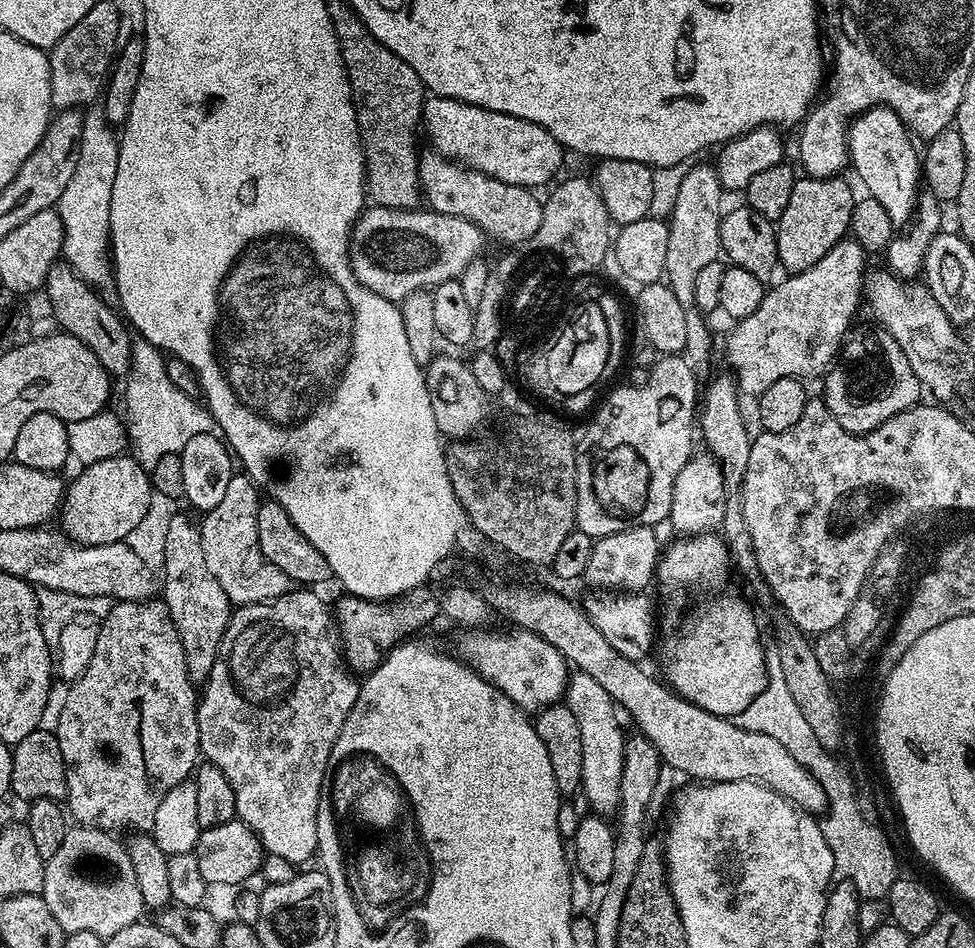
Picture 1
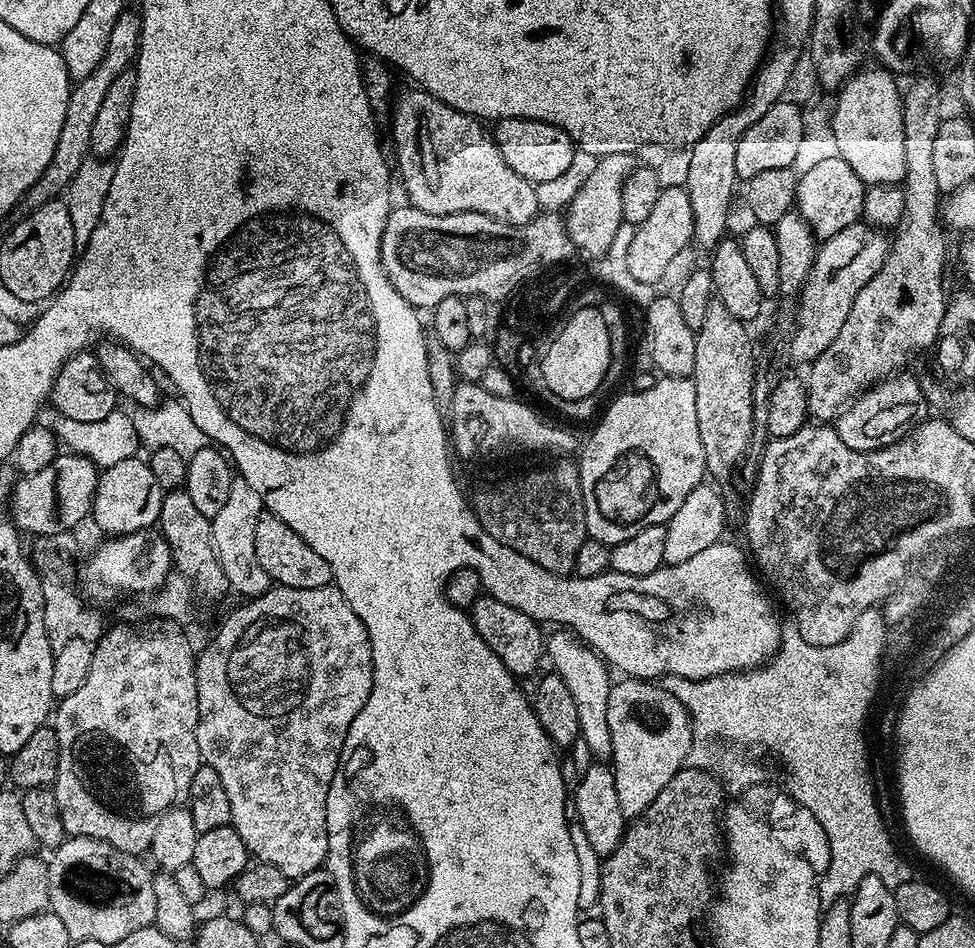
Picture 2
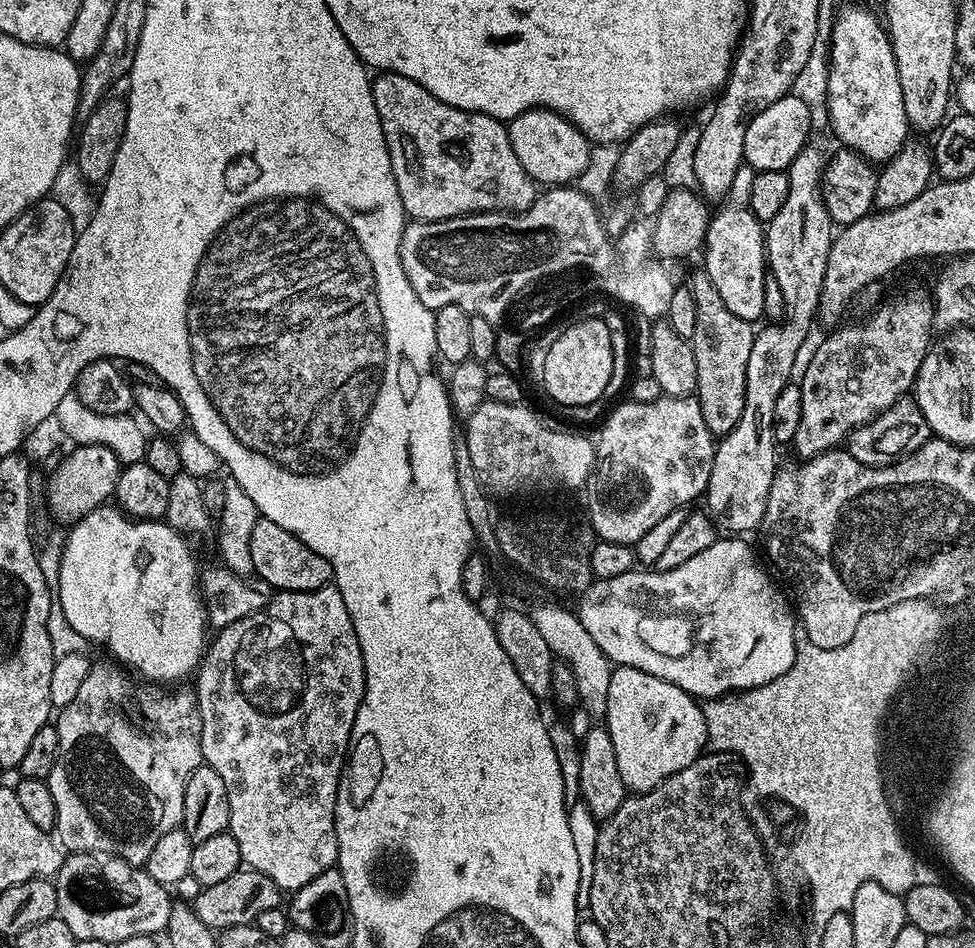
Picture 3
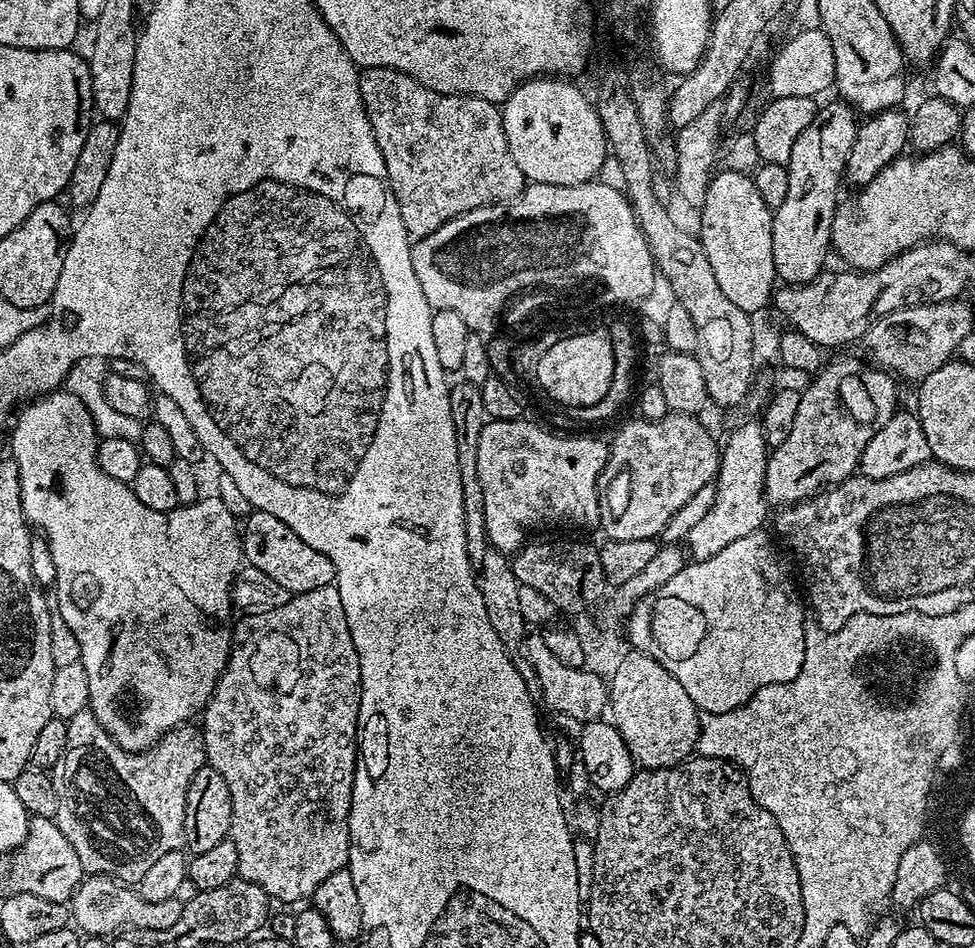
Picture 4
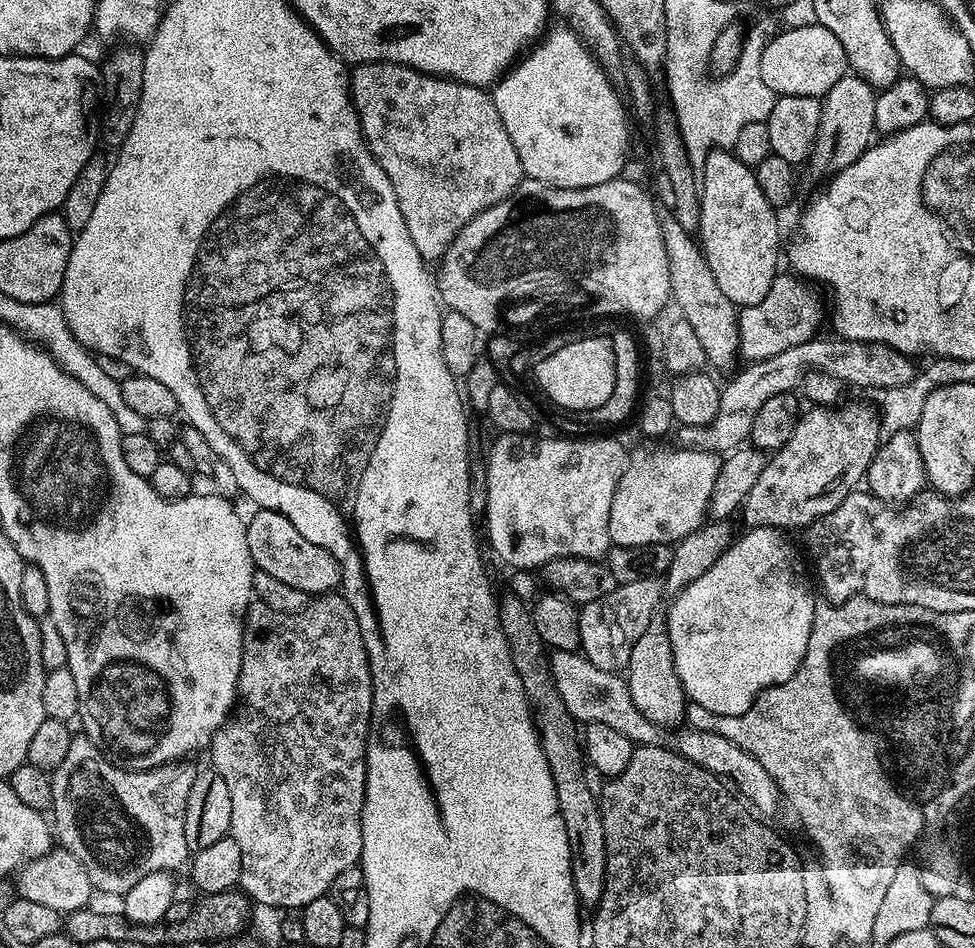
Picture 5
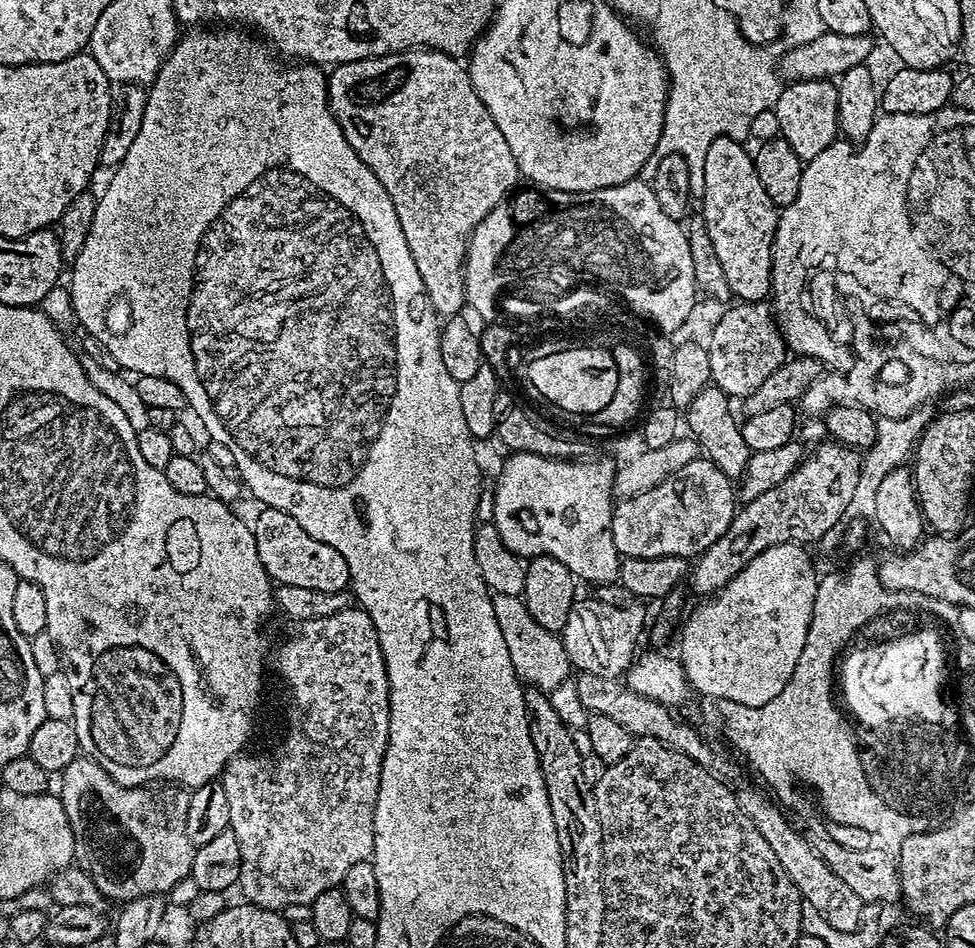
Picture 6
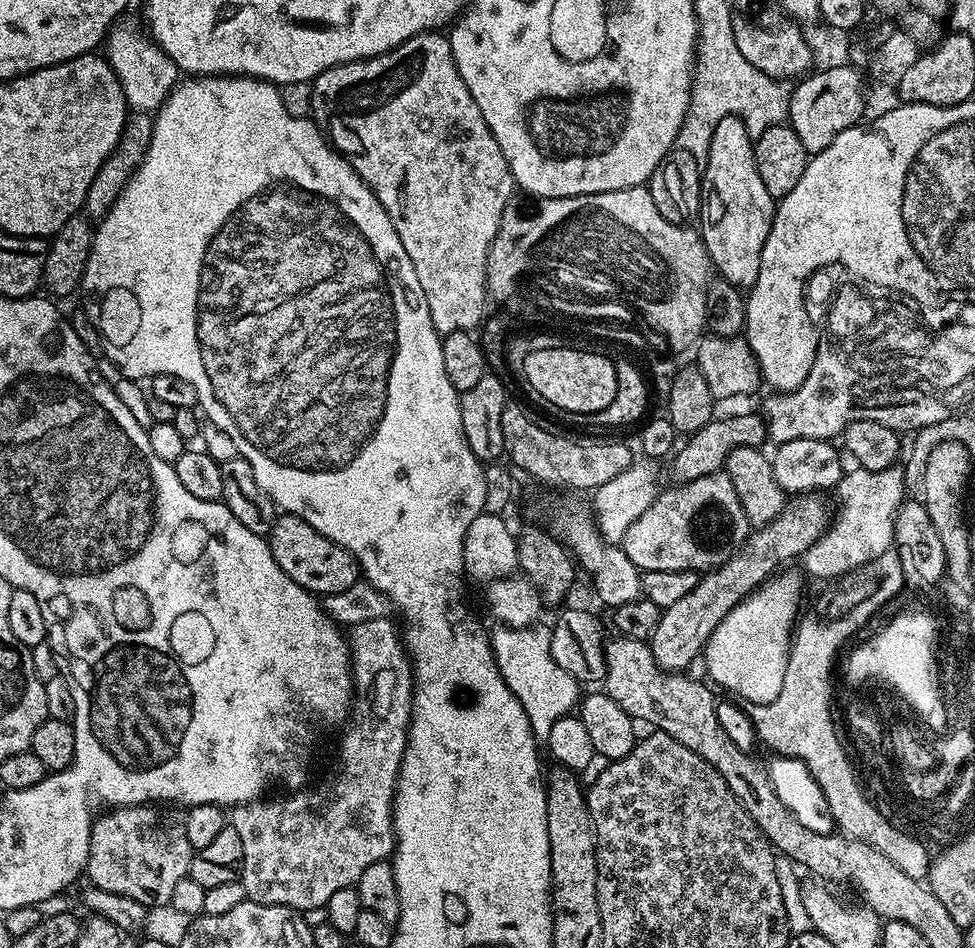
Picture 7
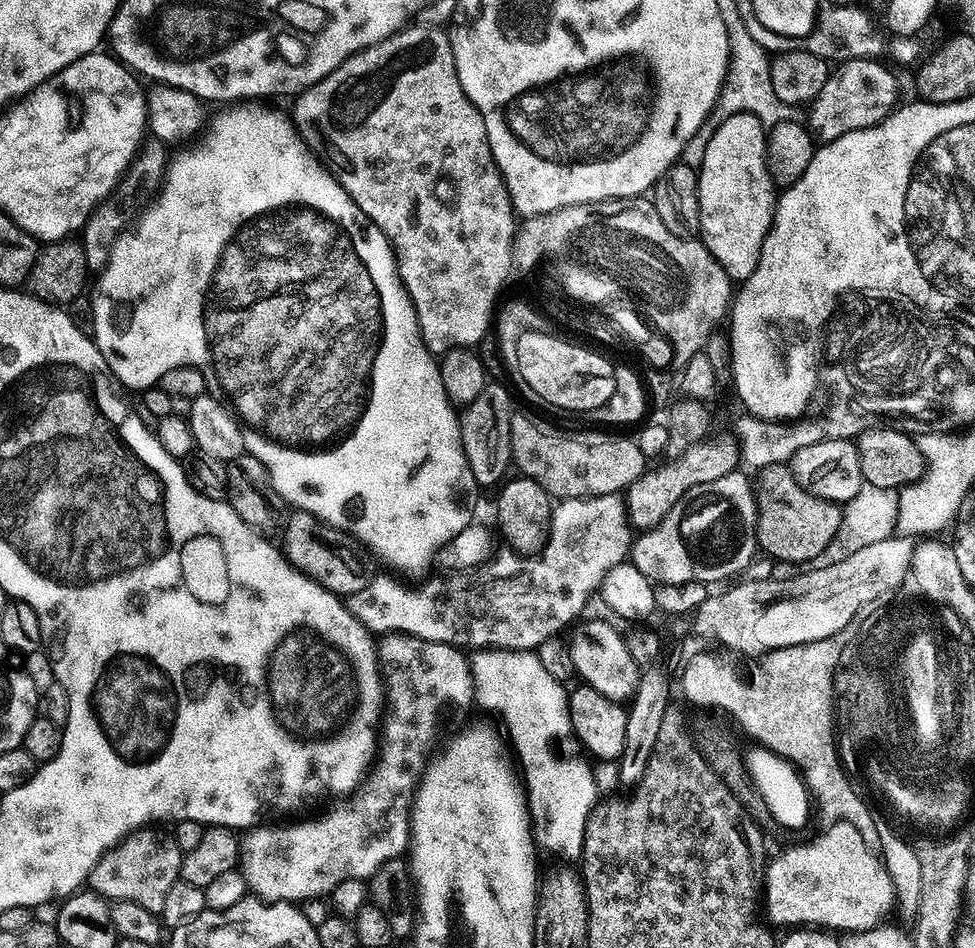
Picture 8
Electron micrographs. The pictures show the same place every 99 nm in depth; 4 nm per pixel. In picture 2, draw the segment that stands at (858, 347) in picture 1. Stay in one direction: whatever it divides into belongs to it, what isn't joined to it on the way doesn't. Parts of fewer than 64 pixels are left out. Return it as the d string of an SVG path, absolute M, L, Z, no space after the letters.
M904 370L872 385L871 388L865 388L836 417L834 427L838 438L842 438L842 442L846 442L850 450L873 452L891 444L905 429L915 425L921 419L920 411L923 408L926 408L926 401L920 388L920 380Z

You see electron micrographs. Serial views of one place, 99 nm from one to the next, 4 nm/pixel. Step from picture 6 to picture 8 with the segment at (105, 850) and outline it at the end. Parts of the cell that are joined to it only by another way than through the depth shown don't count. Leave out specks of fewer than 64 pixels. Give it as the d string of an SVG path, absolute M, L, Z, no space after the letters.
M145 826L128 833L119 844L108 851L94 866L90 877L91 891L103 896L109 902L125 900L138 902L146 910L157 914L163 913L166 906L166 894L170 886L180 879L180 867L184 853L176 844L175 835L155 832L155 827Z

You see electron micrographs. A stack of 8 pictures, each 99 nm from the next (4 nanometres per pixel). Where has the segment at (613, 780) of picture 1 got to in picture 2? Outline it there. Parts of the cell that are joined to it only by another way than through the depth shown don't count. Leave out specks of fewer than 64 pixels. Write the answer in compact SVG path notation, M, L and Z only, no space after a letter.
M571 631L556 632L546 640L546 652L551 667L566 682L570 695L574 697L574 707L578 709L578 726L580 740L590 751L593 757L611 757L611 736L609 723L606 720L607 703L614 683L613 677L608 677L610 668L595 651L578 639Z

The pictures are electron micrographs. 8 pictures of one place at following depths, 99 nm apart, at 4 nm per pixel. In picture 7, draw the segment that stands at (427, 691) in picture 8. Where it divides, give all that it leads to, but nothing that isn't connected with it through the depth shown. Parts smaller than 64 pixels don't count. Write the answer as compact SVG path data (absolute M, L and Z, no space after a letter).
M383 616L350 629L354 707L350 723L343 729L340 761L332 777L322 781L317 788L308 786L284 794L288 796L281 800L261 798L250 804L237 804L231 809L230 826L238 830L238 838L242 838L242 883L247 899L259 904L295 908L308 914L311 908L323 909L338 890L355 886L366 866L391 857L396 847L392 803L408 741L408 723L412 721L414 673L401 633L390 621L388 616Z

